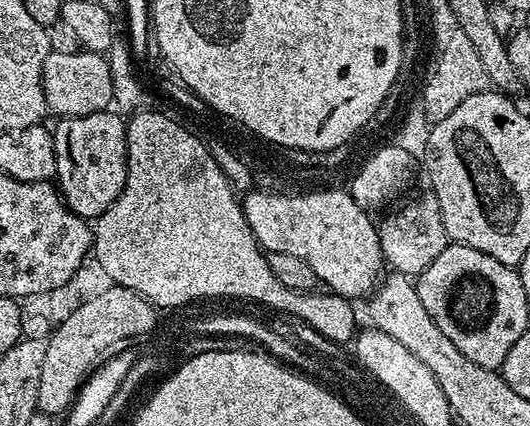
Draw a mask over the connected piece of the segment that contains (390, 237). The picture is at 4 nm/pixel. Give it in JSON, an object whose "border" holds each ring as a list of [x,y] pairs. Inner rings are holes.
{"border":[[[425,194],[418,200],[413,200],[410,204],[402,206],[398,212],[393,212],[385,221],[380,221],[377,233],[379,234],[379,242],[381,243],[381,254],[386,265],[389,264],[394,273],[410,278],[416,278],[421,275],[423,270],[427,270],[427,266],[431,266],[431,262],[435,262],[435,258],[439,258],[439,254],[443,254],[447,237],[445,227],[443,226],[443,218],[439,210],[439,202],[432,194]]]}

